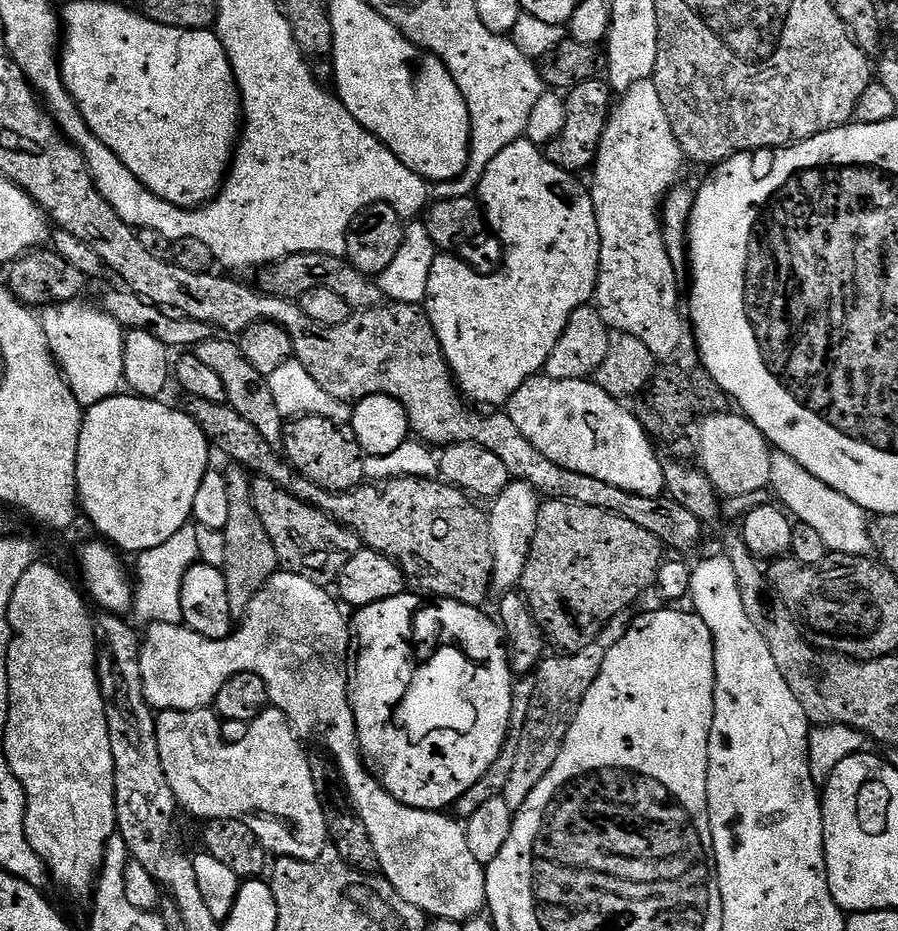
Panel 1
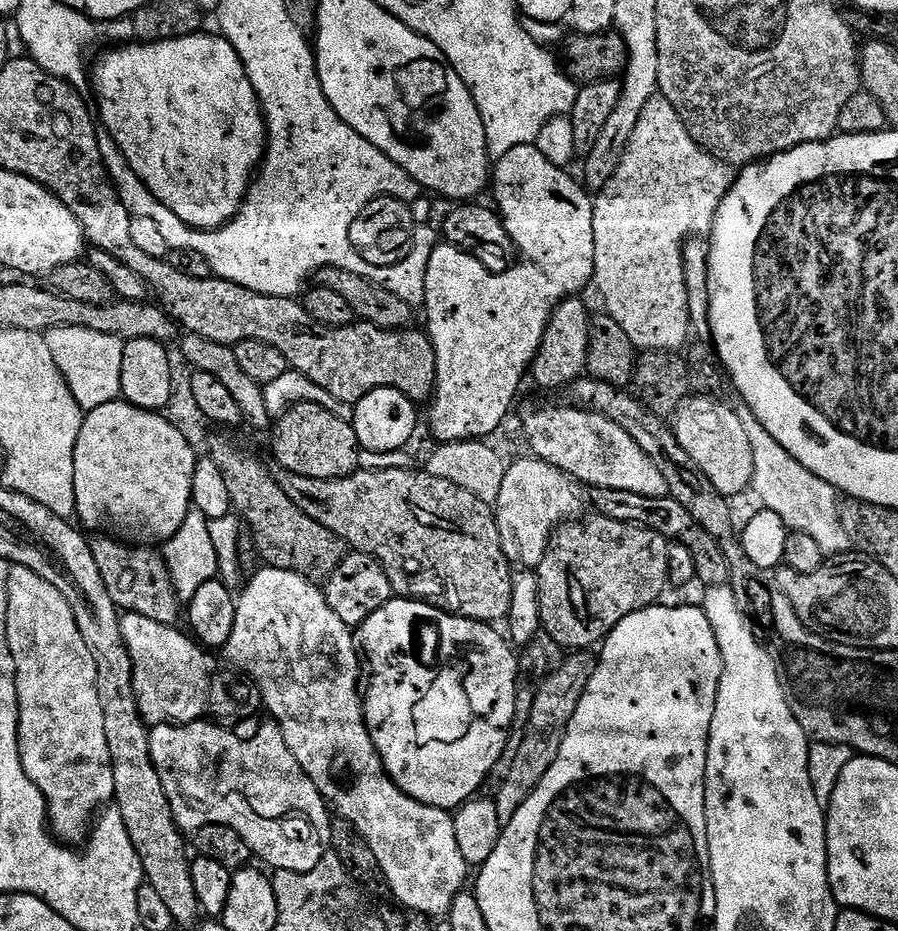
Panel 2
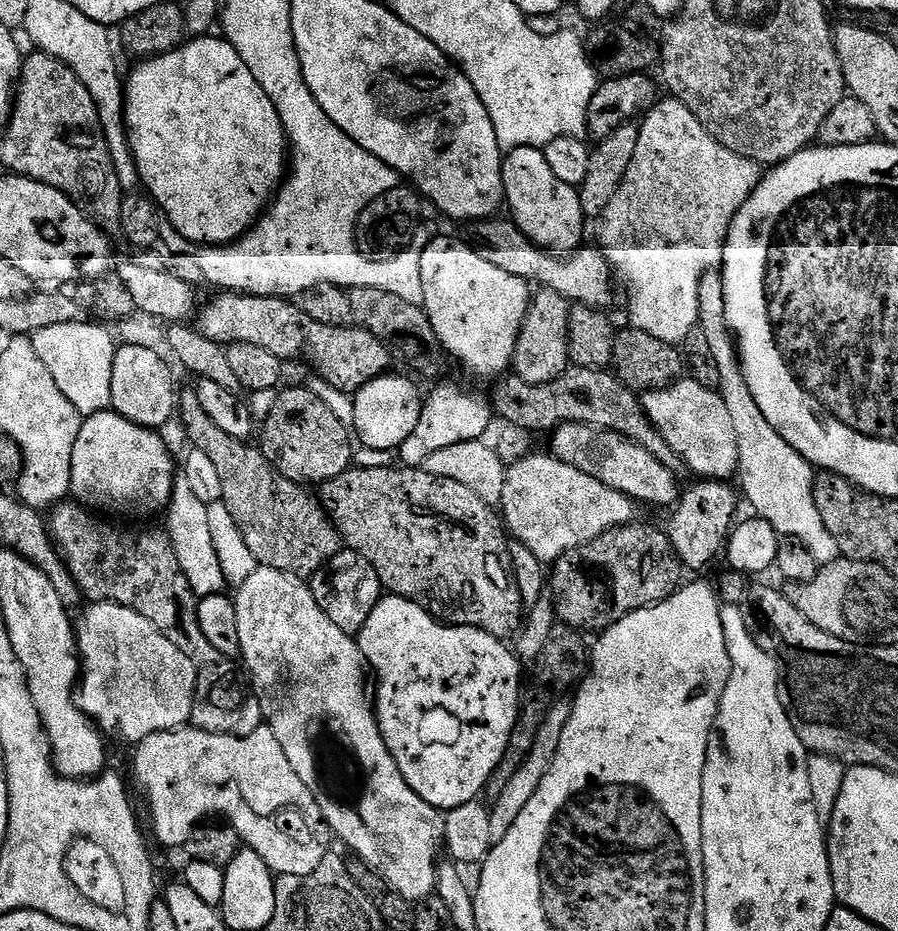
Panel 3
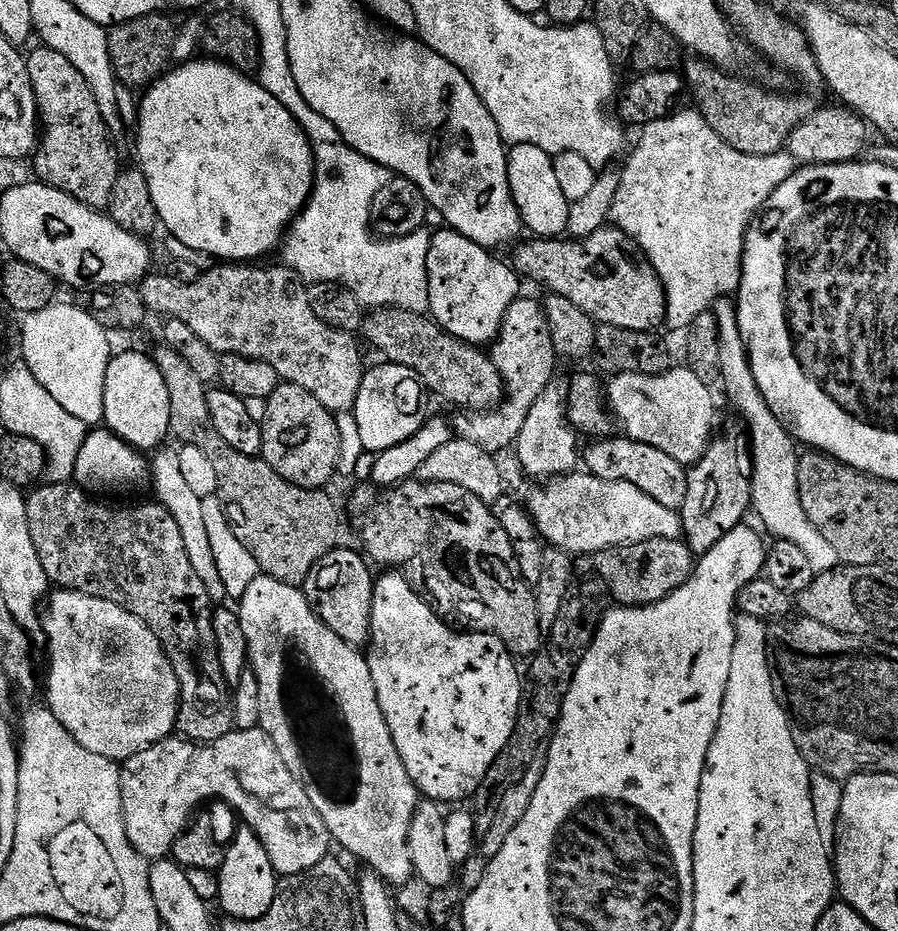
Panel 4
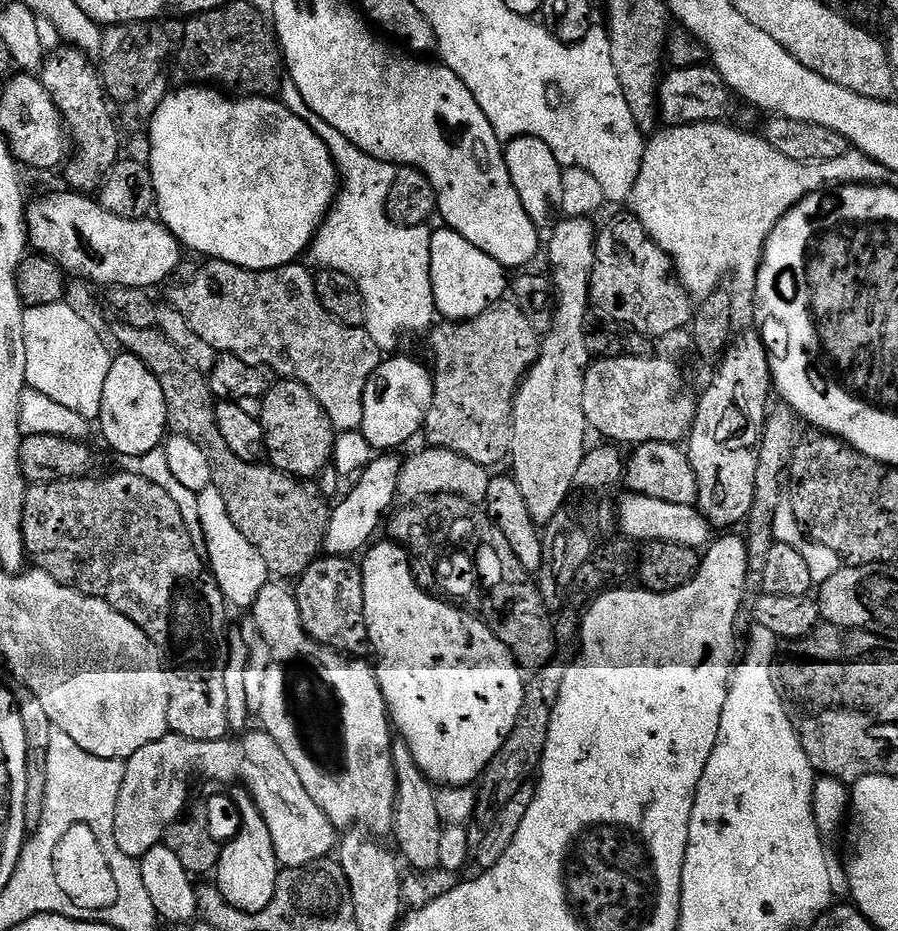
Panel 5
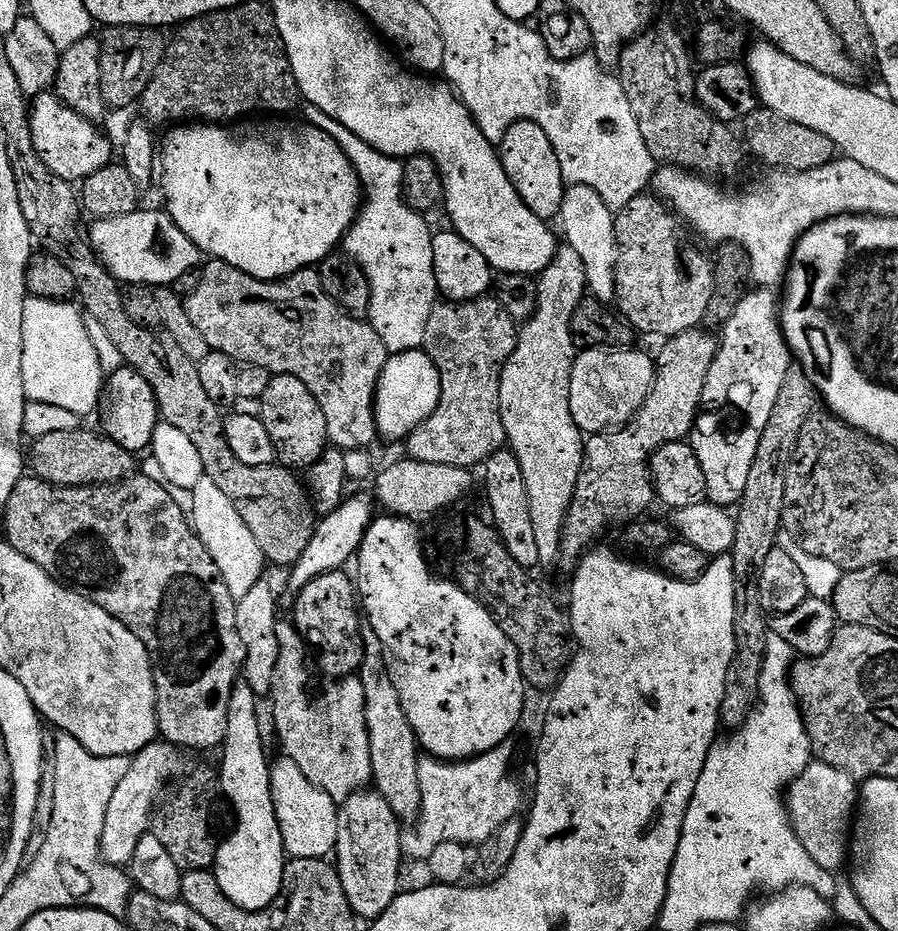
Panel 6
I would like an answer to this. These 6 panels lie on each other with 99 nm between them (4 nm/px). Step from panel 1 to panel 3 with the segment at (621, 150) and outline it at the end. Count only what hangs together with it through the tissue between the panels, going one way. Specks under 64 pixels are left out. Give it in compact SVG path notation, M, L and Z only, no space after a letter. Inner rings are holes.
M657 99L638 127L638 150L634 150L630 170L626 170L626 178L618 186L610 206L599 217L598 244L612 268L615 283L624 287L628 299L627 323L650 334L650 338L658 338L658 342L680 346L700 323L698 282L707 272L723 265L724 243L728 241L732 219L760 185L762 168L750 158L726 150L680 100Z

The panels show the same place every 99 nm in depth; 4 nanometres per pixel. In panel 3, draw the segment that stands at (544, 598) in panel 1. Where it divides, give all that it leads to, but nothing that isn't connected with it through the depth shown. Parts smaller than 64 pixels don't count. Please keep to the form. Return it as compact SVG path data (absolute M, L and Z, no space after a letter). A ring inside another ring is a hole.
M633 522L623 528L612 528L608 532L602 533L598 538L594 538L585 547L575 548L573 552L568 552L561 556L554 565L556 577L553 575L550 580L551 587L556 587L554 591L554 599L556 602L556 615L561 625L567 626L572 630L579 630L581 633L589 634L588 632L596 632L595 634L603 633L604 629L612 624L617 624L622 618L626 618L631 612L637 612L643 608L651 608L653 604L661 604L674 595L681 587L680 572L682 573L682 565L676 556L676 552L672 549L672 543L668 540L667 531L656 528L639 528L639 523Z

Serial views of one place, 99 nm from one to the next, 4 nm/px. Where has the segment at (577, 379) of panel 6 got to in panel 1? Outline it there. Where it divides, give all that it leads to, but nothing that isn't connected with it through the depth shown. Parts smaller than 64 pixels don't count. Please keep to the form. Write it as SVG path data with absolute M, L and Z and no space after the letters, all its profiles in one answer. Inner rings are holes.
M724 412L721 416L708 416L704 421L699 421L698 427L694 432L694 448L700 452L699 467L708 475L710 482L716 487L717 493L721 497L745 496L746 494L754 494L755 492L763 492L770 485L770 466L772 465L772 453L768 440L758 430L758 426L754 426L749 422L747 416L743 414L735 414Z

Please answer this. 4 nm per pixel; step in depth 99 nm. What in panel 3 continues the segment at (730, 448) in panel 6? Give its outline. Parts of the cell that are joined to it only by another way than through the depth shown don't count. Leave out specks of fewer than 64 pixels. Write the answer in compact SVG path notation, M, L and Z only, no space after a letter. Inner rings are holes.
M701 479L689 492L687 489L671 509L672 517L666 525L668 540L672 543L672 549L676 552L681 565L687 571L688 568L692 572L702 571L707 564L715 562L719 552L721 555L725 551L726 541L737 519L738 492L735 487L732 489L732 486L731 483L722 480Z

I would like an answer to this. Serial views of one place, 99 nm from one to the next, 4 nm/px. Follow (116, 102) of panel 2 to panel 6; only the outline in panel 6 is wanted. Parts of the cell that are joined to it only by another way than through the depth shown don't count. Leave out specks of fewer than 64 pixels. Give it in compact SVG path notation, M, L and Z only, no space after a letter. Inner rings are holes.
M264 118L261 124L252 124L247 128L247 123L240 122L235 126L221 126L218 124L205 124L203 122L188 122L183 126L176 126L165 140L158 152L158 188L164 191L166 211L172 221L198 246L205 257L213 260L221 260L246 274L250 274L259 280L282 280L285 276L300 272L304 268L319 265L321 260L333 255L343 245L344 236L352 229L352 223L356 220L356 213L362 204L362 189L360 179L342 146L330 138L318 126L307 122L291 124L288 118Z

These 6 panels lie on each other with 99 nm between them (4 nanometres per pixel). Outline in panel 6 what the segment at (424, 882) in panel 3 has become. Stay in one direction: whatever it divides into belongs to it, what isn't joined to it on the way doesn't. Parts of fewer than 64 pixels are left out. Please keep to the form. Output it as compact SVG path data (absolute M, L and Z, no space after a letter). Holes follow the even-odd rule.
M277 623L276 634L280 653L270 702L276 715L276 732L284 747L283 755L298 762L302 774L306 774L314 786L326 790L332 800L349 800L355 792L367 789L373 783L366 694L362 682L359 678L325 678L315 671L312 673L308 669L304 639L297 632L295 623Z

